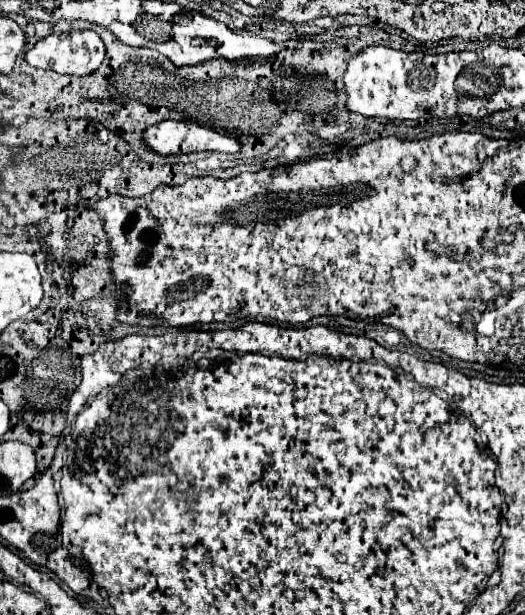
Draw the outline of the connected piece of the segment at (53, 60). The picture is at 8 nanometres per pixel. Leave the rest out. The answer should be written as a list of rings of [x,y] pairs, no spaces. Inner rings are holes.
[[[91,29],[73,31],[67,37],[49,35],[25,53],[25,61],[37,69],[51,69],[61,75],[77,75],[77,77],[83,77],[83,75],[97,71],[99,65],[103,63],[103,59],[105,59],[105,45],[103,45],[101,37]]]

